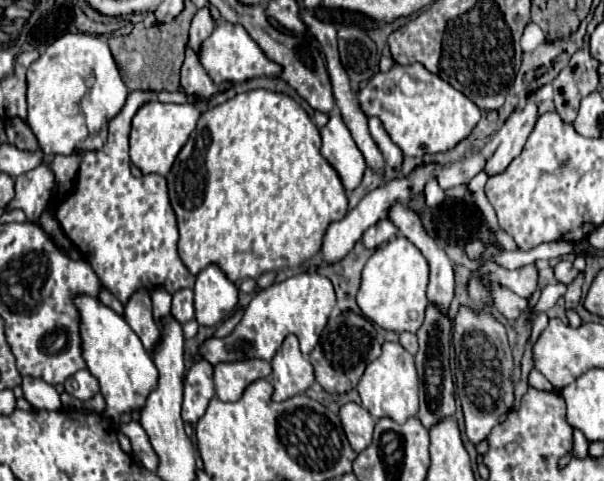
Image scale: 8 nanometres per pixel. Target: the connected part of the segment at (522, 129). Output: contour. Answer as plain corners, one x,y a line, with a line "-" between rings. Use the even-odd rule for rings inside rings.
527,99
525,109
521,113
513,113
499,127
499,131
493,133
489,145
495,149
495,153
487,159
487,165
483,169
489,177
503,173
509,167
509,163
521,153
529,133
535,127
537,117
537,103
533,99

